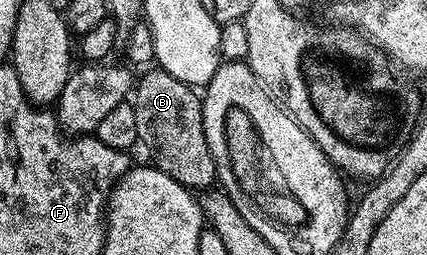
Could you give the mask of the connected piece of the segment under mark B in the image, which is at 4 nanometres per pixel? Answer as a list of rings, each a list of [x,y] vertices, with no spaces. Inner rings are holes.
[[[156,66],[139,77],[134,89],[134,107],[138,118],[139,143],[152,151],[155,167],[161,168],[183,188],[208,190],[217,183],[214,149],[206,146],[206,130],[202,126],[204,105],[197,89],[174,78]]]

